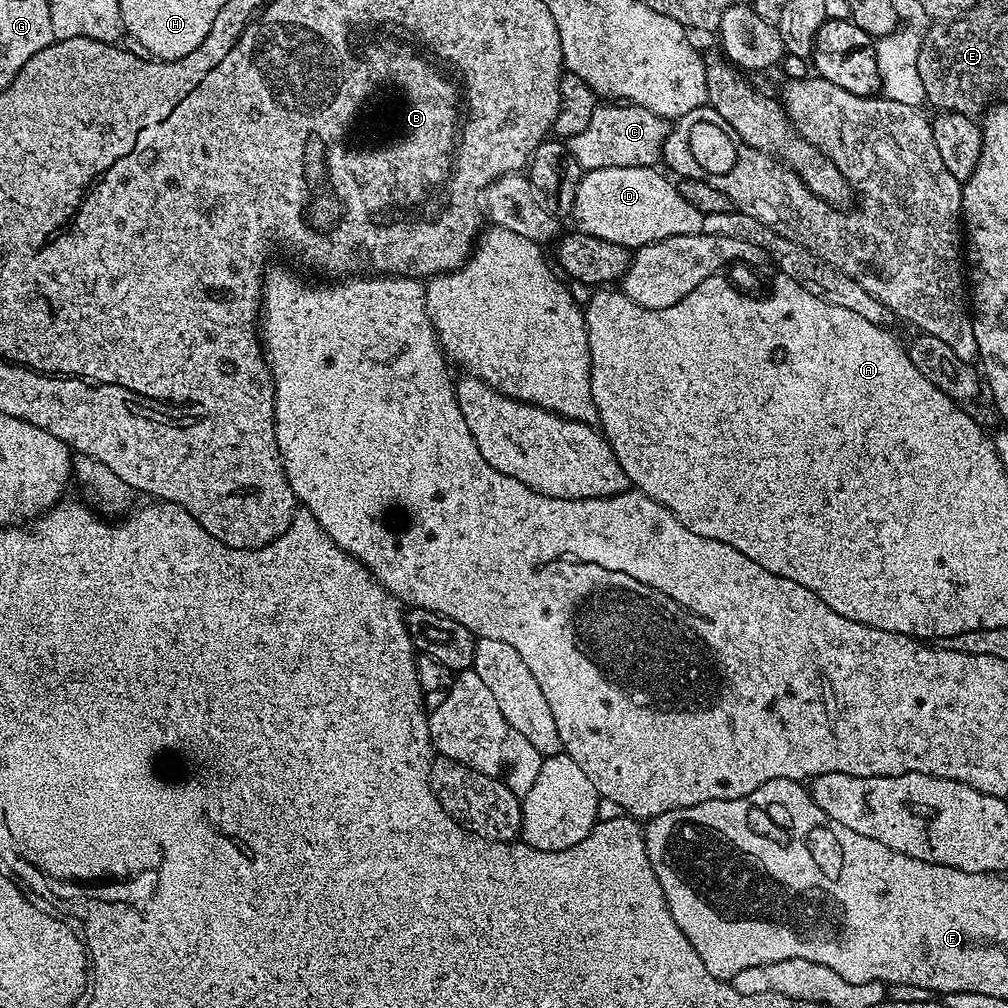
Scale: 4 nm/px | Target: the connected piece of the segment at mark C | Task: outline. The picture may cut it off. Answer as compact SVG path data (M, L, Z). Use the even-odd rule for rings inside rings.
M604 102L590 114L586 130L567 137L566 143L584 170L606 166L651 168L661 163L669 131L669 121L648 109L627 102Z

